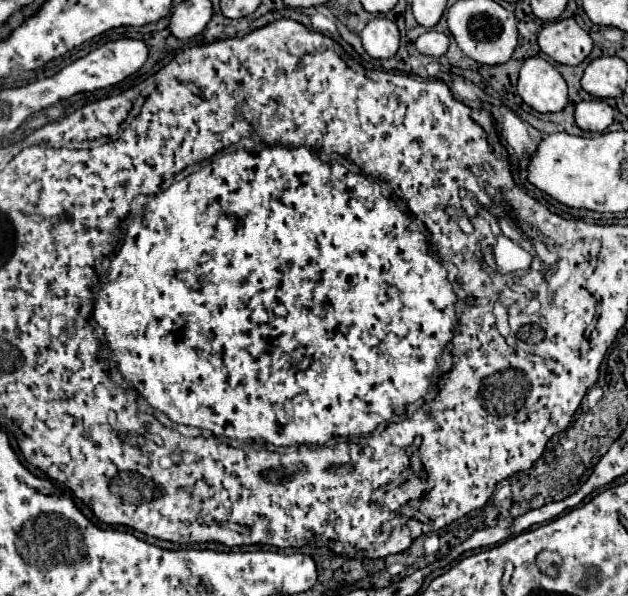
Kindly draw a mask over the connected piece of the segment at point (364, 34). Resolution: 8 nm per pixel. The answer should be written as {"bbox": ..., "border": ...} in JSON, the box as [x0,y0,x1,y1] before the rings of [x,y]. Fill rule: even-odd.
{"bbox":[360,16,400,58],"border":[[[384,16],[372,18],[360,32],[360,38],[362,38],[364,50],[372,58],[392,58],[400,46],[398,26]]]}

